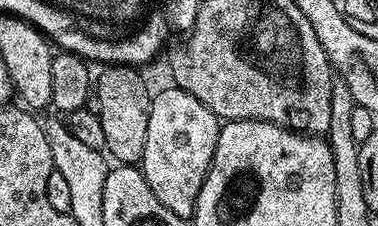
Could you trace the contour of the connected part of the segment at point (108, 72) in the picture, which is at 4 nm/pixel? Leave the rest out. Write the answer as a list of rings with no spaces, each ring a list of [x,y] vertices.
[[[108,65],[94,79],[94,94],[100,102],[99,117],[106,132],[104,147],[107,154],[120,165],[136,165],[144,158],[146,125],[150,125],[152,95],[144,84],[141,72],[127,65]]]

